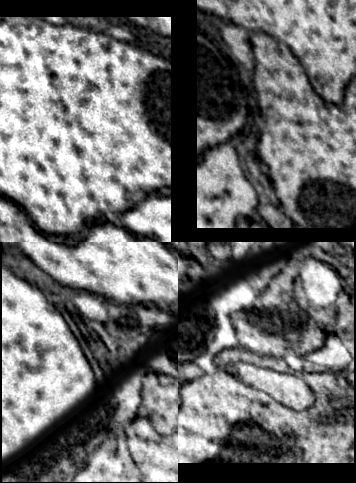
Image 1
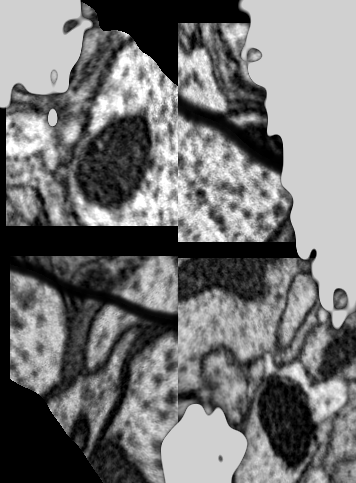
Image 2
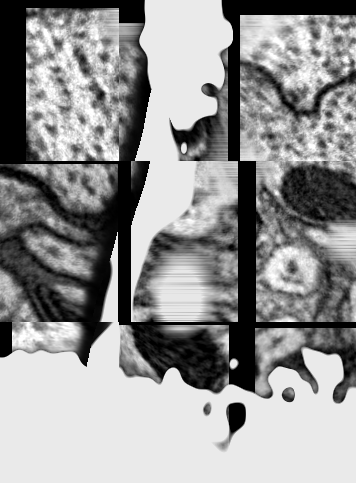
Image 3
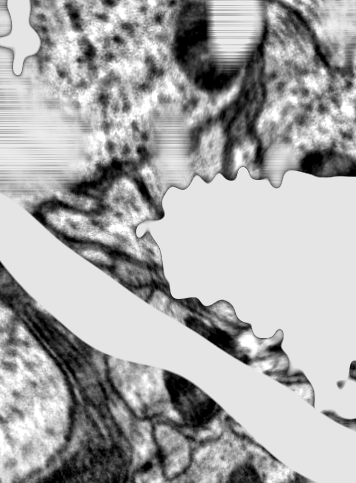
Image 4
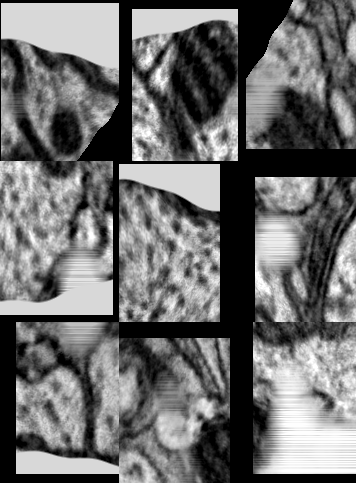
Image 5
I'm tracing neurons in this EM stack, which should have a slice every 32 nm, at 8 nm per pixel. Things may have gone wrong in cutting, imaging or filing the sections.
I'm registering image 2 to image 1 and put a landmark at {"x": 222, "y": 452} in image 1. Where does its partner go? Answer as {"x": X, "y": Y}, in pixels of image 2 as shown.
{"x": 221, "y": 284}

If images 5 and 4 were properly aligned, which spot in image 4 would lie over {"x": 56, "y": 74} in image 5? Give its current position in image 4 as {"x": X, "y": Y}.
{"x": 36, "y": 202}

